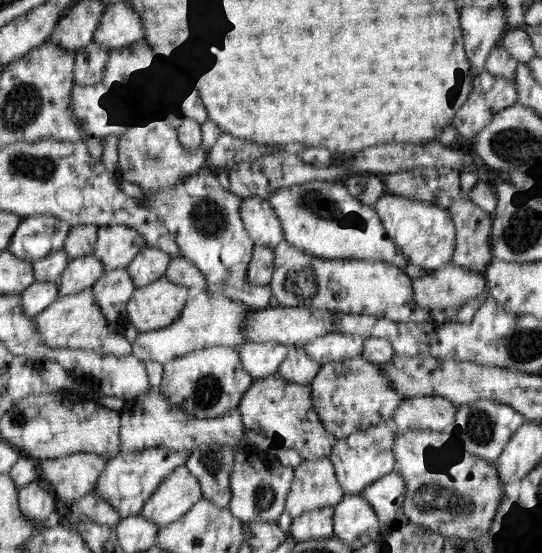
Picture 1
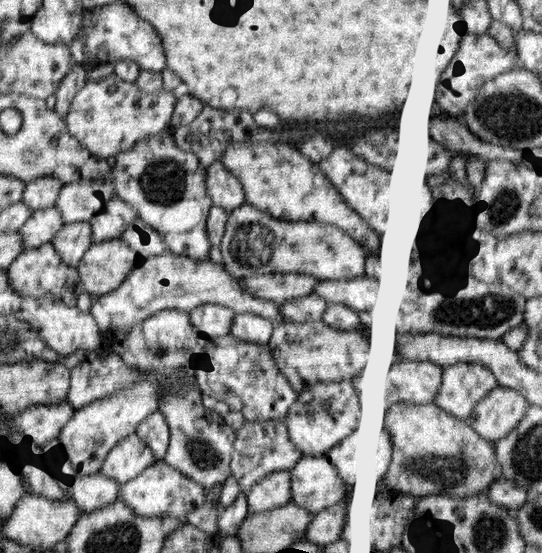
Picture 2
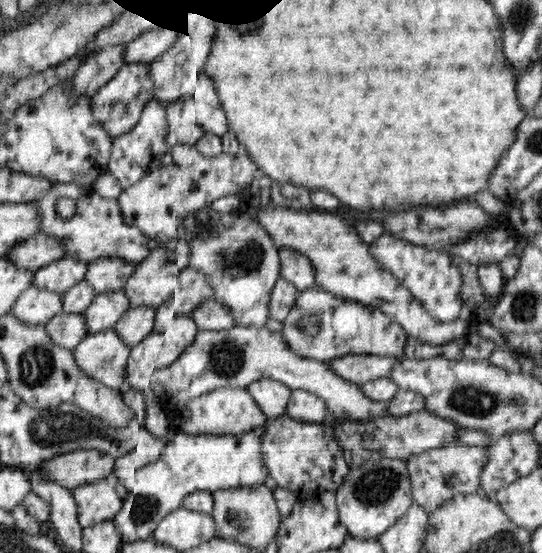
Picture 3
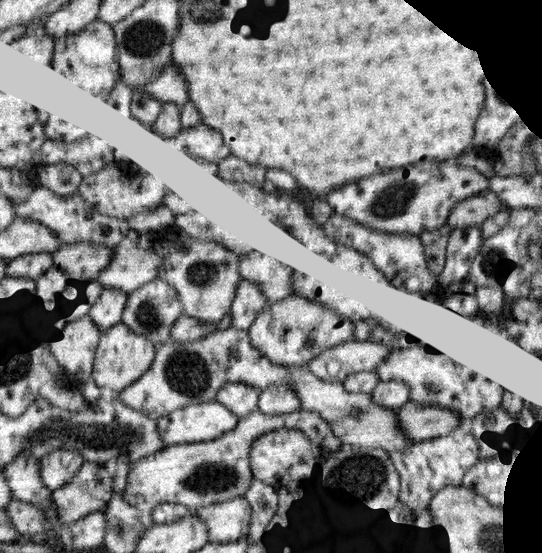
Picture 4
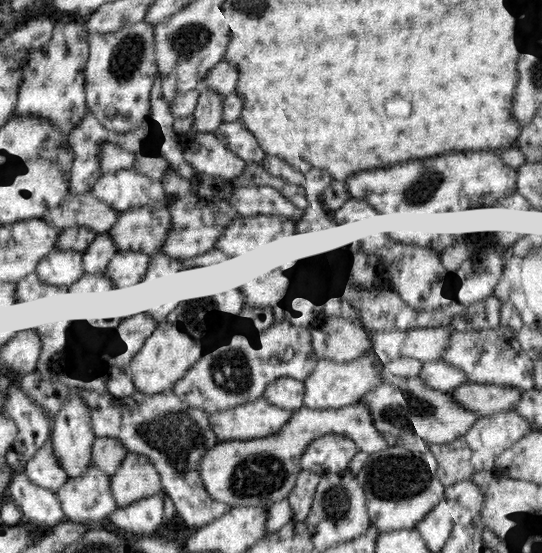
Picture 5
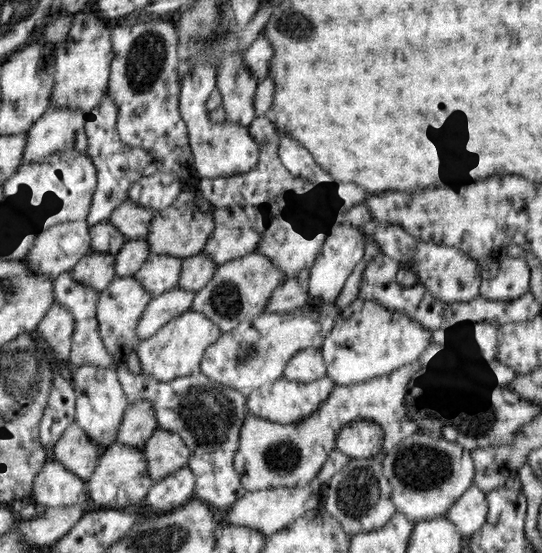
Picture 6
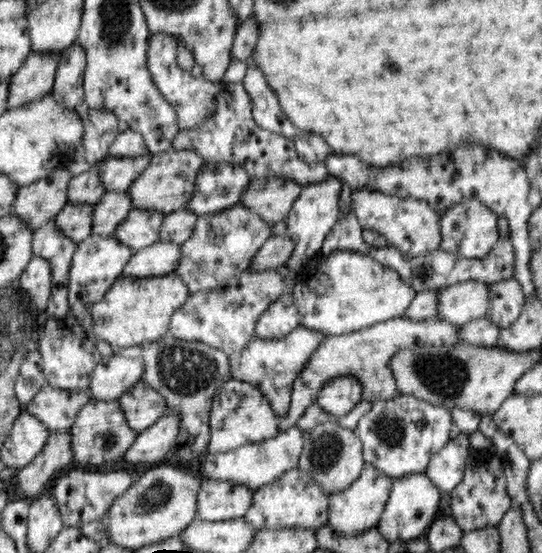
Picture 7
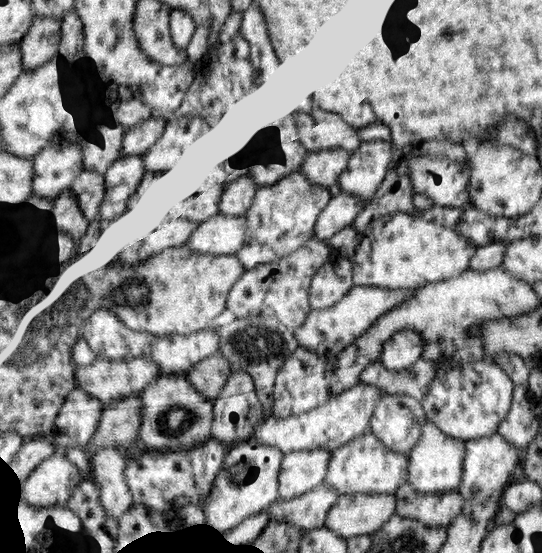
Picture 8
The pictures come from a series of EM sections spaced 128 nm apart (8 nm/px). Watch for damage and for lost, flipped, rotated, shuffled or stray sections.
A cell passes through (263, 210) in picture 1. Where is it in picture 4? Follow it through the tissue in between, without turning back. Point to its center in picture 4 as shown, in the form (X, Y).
(275, 276)

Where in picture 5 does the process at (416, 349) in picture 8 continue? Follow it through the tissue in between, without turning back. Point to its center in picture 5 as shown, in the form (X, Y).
(330, 453)

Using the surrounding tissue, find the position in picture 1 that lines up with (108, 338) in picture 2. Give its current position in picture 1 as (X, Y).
(157, 377)

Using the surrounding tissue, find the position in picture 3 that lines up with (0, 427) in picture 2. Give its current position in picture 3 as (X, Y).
(42, 512)

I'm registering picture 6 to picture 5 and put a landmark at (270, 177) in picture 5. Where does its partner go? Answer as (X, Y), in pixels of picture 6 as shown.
(292, 178)

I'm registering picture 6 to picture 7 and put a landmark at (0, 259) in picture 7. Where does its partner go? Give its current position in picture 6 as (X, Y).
(31, 297)

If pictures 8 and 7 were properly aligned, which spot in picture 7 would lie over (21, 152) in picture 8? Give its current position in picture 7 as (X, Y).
(20, 168)

